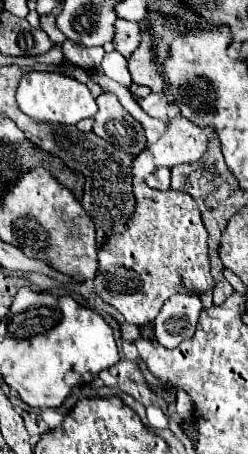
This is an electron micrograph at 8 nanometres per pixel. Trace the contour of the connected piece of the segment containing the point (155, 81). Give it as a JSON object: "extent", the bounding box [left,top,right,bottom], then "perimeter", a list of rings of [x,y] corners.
{"extent":[128,29,164,93],"perimeter":[[[144,29],[142,31],[142,41],[138,45],[138,49],[130,55],[128,59],[128,69],[132,75],[134,83],[140,85],[148,85],[154,93],[162,93],[164,81],[160,77],[160,73],[154,67],[154,55],[152,55],[152,43],[154,39],[150,37],[150,33]]]}

